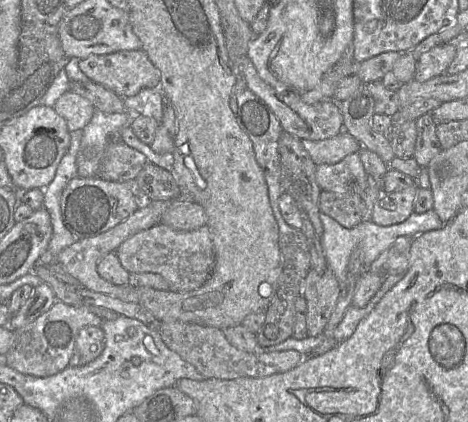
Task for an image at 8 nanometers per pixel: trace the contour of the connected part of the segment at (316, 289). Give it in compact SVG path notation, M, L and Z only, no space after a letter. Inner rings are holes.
M328 267L323 274L319 274L311 268L304 280L302 296L307 303L305 316L308 336L321 335L339 296L339 283L331 269Z

